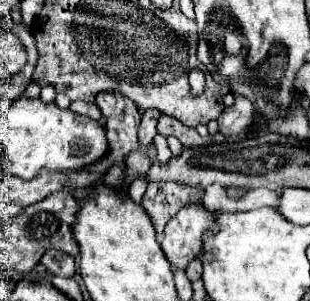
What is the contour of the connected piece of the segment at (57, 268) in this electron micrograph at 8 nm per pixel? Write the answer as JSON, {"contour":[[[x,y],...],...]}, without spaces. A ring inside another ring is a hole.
{"contour":[[[47,250],[41,258],[41,264],[45,266],[47,272],[63,278],[71,278],[75,274],[75,258],[67,256],[65,252],[61,254],[59,250]]]}

